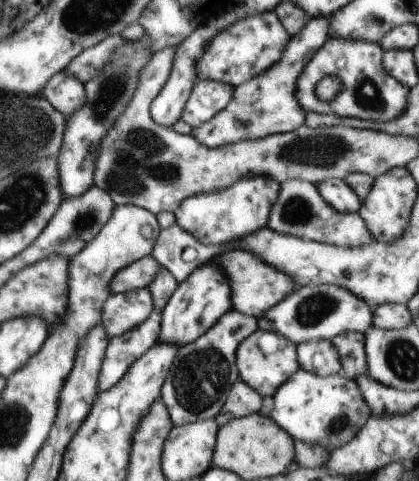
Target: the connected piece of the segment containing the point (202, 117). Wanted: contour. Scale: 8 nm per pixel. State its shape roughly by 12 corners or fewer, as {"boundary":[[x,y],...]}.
{"boundary":[[200,79],[181,118],[200,127],[230,103],[234,90]]}

